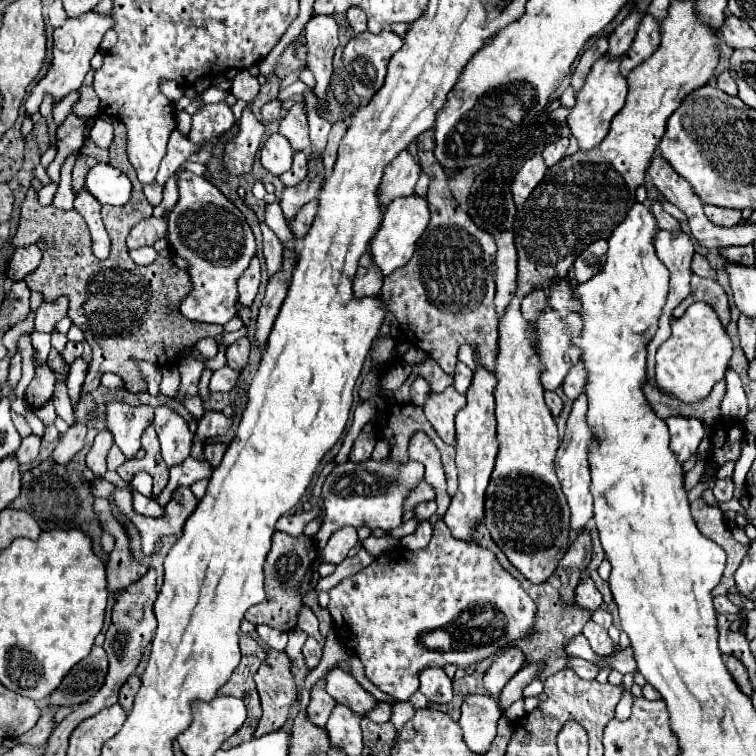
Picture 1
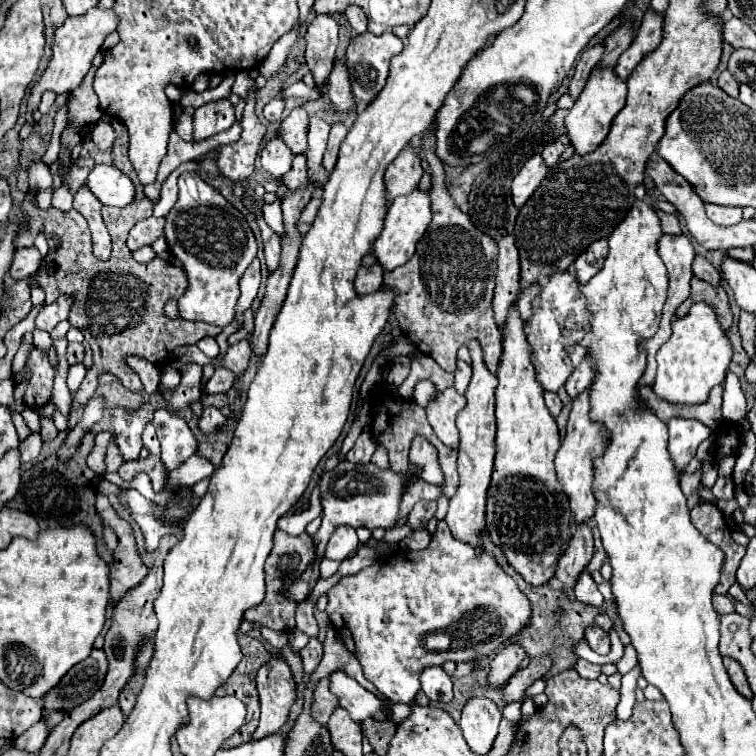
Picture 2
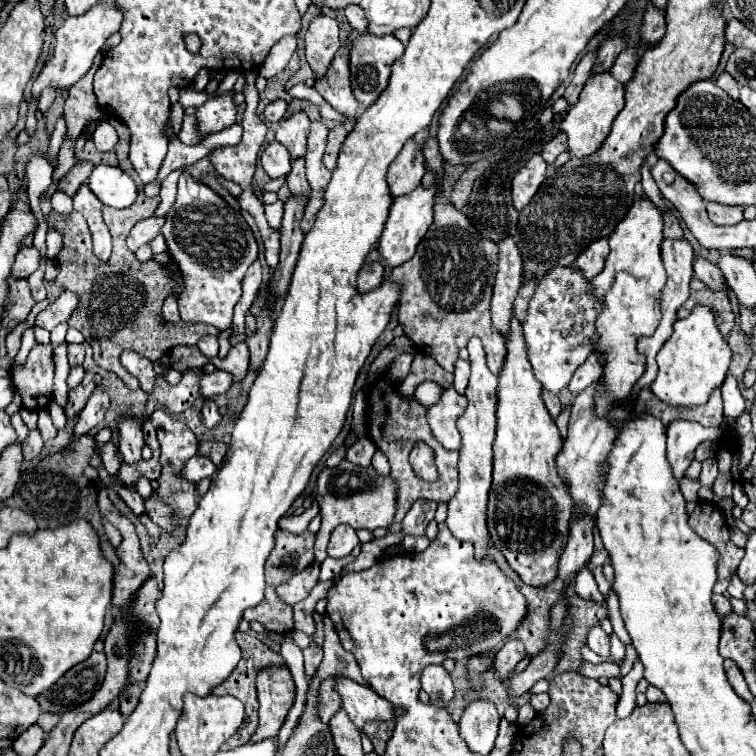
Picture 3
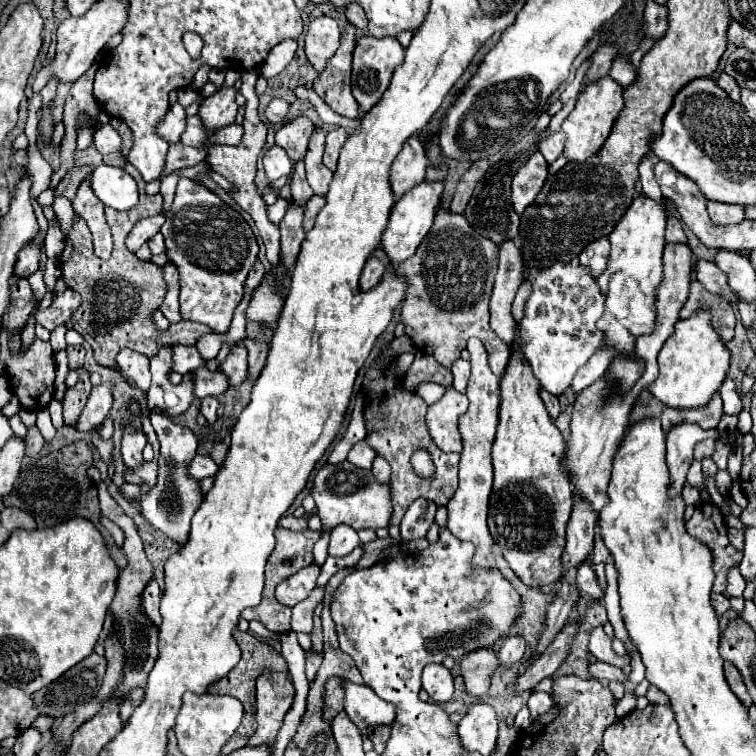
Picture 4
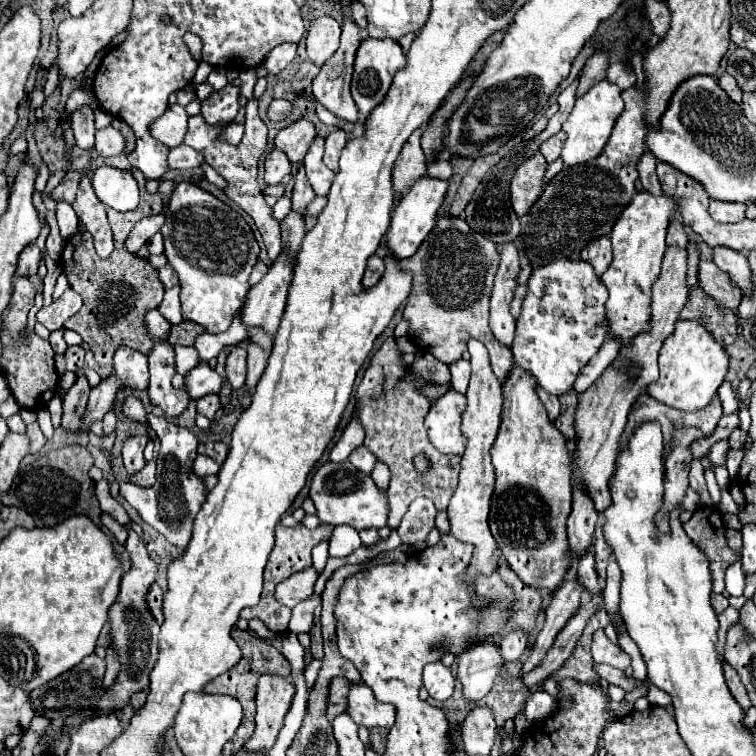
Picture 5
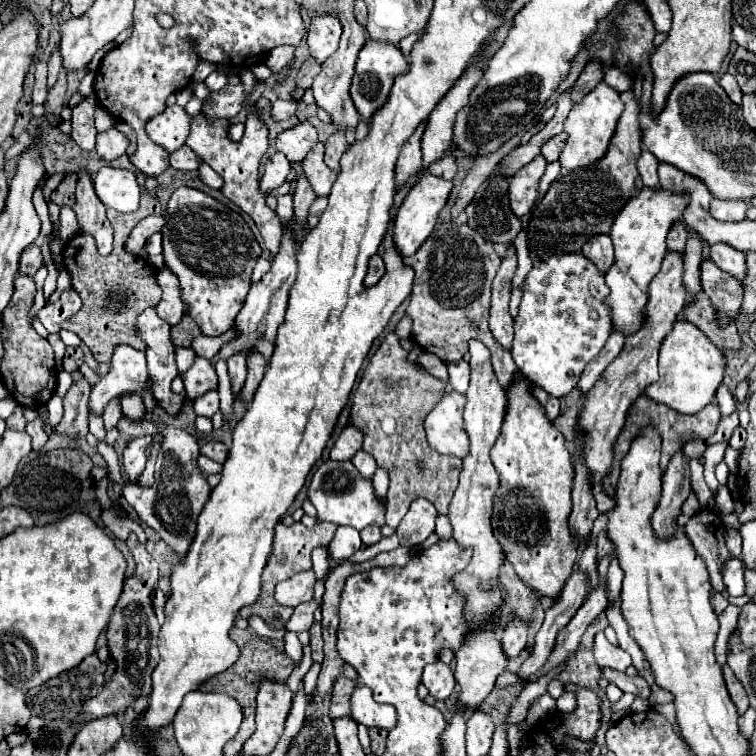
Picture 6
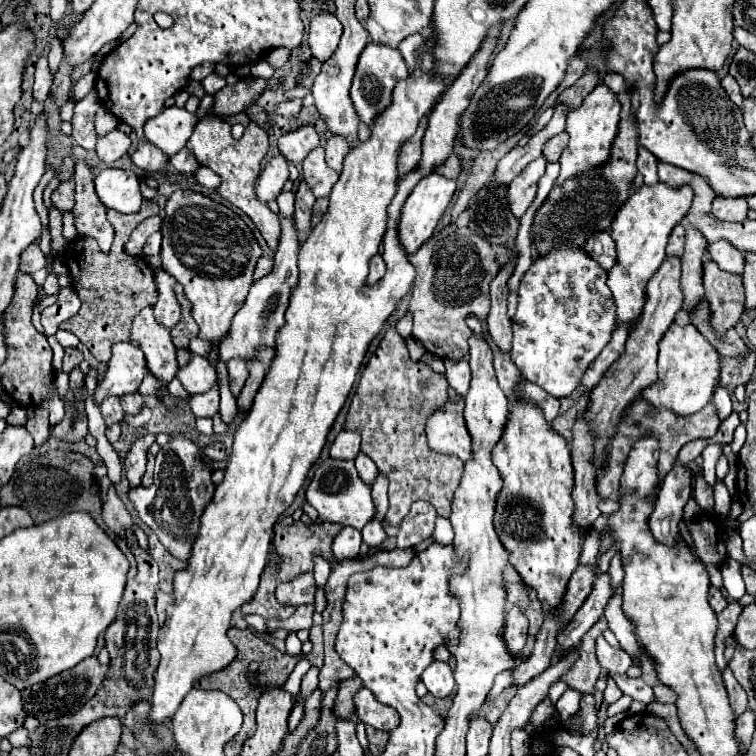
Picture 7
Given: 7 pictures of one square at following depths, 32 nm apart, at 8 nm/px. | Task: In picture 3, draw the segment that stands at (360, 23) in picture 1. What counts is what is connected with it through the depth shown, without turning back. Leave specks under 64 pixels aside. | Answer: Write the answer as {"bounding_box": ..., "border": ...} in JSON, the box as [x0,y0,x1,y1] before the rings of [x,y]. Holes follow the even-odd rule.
{"bounding_box":[344,6,368,32],"border":[[[350,6],[350,8],[344,10],[344,14],[346,14],[346,18],[348,18],[348,22],[350,22],[350,26],[352,26],[354,30],[358,30],[358,32],[366,32],[368,22],[366,22],[366,16],[364,16],[362,8],[358,8],[358,6]]]}

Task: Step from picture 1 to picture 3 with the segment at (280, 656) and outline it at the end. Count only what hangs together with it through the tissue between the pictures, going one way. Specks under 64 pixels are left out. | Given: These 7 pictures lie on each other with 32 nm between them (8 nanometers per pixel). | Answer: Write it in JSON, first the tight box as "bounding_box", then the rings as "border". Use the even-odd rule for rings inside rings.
{"bounding_box":[250,666,296,742],"border":[[[288,666],[262,668],[258,672],[256,686],[258,686],[258,702],[260,702],[260,724],[250,742],[276,736],[296,696],[294,680],[290,676]]]}

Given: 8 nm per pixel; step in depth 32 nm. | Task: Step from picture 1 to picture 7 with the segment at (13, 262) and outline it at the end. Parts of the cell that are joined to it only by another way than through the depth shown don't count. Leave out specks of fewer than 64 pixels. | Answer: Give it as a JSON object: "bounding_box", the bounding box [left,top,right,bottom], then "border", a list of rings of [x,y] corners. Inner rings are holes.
{"bounding_box":[20,244,44,274],"border":[[[30,244],[30,246],[22,252],[20,272],[24,272],[24,274],[34,274],[34,272],[38,272],[40,268],[44,268],[44,254],[42,254],[42,250],[40,250],[38,244]]]}

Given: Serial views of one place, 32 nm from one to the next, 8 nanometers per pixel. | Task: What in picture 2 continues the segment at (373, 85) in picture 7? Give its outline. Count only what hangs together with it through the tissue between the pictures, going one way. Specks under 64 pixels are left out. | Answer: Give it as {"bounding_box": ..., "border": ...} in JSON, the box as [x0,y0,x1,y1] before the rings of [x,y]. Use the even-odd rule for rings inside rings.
{"bounding_box":[344,32,404,106],"border":[[[364,32],[364,34],[358,34],[350,40],[350,44],[346,48],[346,60],[344,62],[346,62],[348,74],[350,74],[352,92],[362,106],[370,104],[370,100],[374,100],[374,96],[382,90],[382,84],[386,84],[390,58],[396,56],[402,50],[402,46],[404,46],[402,40],[398,36],[394,36],[392,32],[384,32],[380,36],[376,36],[372,32]]]}

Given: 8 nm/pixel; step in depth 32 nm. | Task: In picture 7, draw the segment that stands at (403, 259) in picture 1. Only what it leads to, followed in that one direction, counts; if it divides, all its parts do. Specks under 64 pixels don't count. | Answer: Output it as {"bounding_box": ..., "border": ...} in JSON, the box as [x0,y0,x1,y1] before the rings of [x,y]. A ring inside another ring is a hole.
{"bounding_box":[398,174,456,254],"border":[[[428,174],[416,184],[416,188],[410,192],[406,204],[400,210],[400,220],[398,220],[398,240],[406,254],[414,254],[432,236],[438,220],[442,218],[446,206],[450,204],[454,190],[456,190],[456,182],[440,174]]]}

